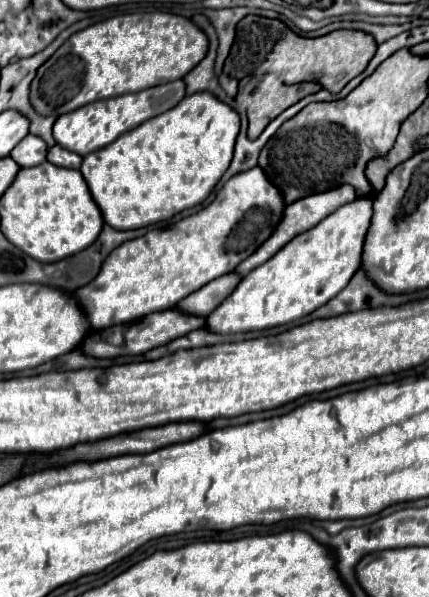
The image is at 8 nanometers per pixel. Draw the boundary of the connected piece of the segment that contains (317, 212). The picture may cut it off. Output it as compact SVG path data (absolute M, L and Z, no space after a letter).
M340 185L340 187L336 187L336 189L328 189L328 191L324 191L324 193L314 193L314 195L308 195L308 197L304 197L304 199L300 199L300 201L290 203L290 205L286 207L286 211L284 211L284 219L282 219L280 225L276 227L276 233L272 233L272 237L270 237L256 253L252 253L248 259L244 259L244 261L236 267L236 273L248 275L252 269L256 269L258 265L266 263L280 247L284 247L284 245L286 245L288 241L292 241L296 235L312 229L312 227L318 225L324 217L328 217L328 215L334 213L338 207L342 207L342 205L354 201L354 199L356 199L356 189L354 189L352 185Z

